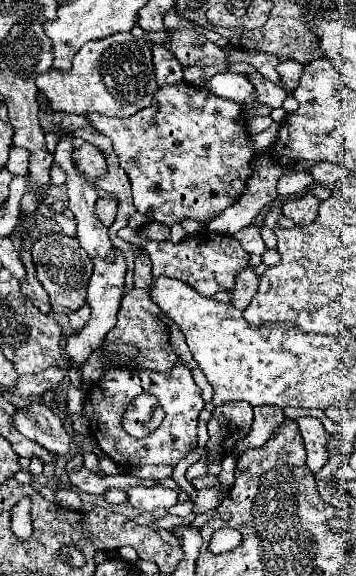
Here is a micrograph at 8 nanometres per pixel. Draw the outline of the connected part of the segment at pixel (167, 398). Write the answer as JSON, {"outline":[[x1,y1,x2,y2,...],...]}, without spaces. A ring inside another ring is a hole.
{"outline":[[174,365,170,371,156,373,150,369,130,369,130,367,108,367,104,375,88,389,86,399,82,403,82,415,88,419,90,433,100,445,100,449,118,465,128,467,142,467,142,465,176,465,178,459,186,457,192,447,196,445,196,427,198,427,198,413,204,409,204,399,200,395,200,387,194,383,192,373,186,365],[140,393,154,395,166,417,162,425,152,431,144,439,134,439,122,429,122,415,128,403]]}

